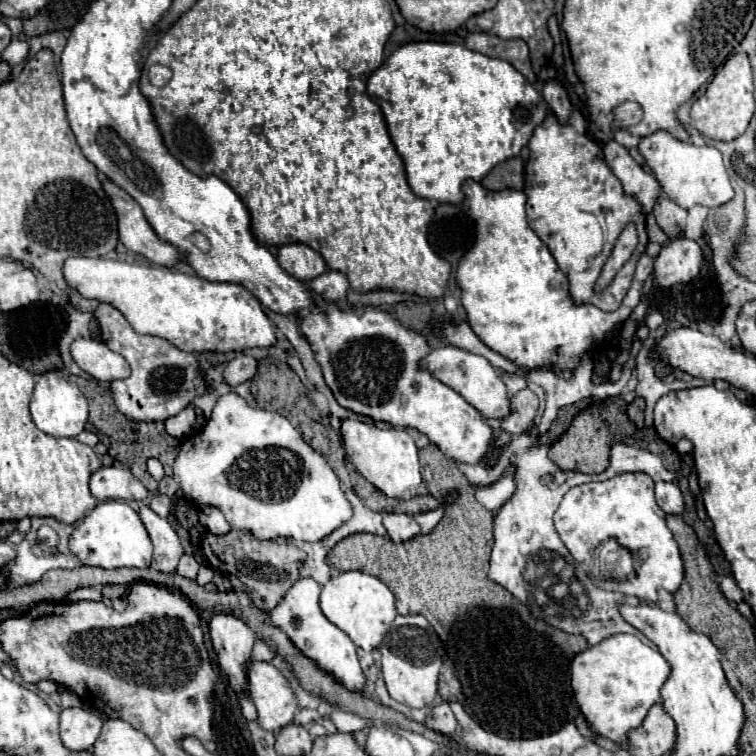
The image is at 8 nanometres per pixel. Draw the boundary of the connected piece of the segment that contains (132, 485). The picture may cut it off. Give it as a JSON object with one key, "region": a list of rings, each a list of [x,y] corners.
{"region":[[[115,461],[112,466],[101,467],[91,474],[91,494],[103,500],[145,500],[147,488],[131,474],[127,466]]]}

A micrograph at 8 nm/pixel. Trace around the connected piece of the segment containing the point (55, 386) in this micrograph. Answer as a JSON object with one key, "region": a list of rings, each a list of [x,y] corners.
{"region":[[[51,370],[39,376],[35,384],[35,392],[31,396],[31,418],[37,424],[37,428],[49,436],[65,436],[75,438],[83,432],[87,422],[87,398],[83,392],[67,382],[60,370]]]}

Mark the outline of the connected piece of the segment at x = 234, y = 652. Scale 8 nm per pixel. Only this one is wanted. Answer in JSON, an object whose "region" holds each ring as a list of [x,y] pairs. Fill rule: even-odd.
{"region":[[[217,614],[211,618],[209,622],[209,634],[211,634],[211,642],[213,642],[213,650],[217,654],[219,666],[221,670],[227,674],[231,688],[239,694],[239,704],[241,704],[241,714],[247,720],[255,720],[257,718],[257,710],[253,706],[253,702],[249,700],[247,692],[245,692],[245,678],[247,678],[247,666],[251,662],[251,650],[255,644],[255,634],[253,630],[239,618],[229,616],[229,614]]]}

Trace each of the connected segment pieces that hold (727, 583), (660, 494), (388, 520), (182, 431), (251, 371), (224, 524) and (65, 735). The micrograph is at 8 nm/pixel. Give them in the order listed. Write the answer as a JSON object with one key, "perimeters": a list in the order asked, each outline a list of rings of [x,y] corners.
{"perimeters":[[[[725,576],[723,580],[721,580],[721,592],[725,594],[725,598],[729,600],[729,602],[741,602],[743,600],[743,592],[739,590],[739,586],[735,584],[735,580],[733,578],[729,578],[729,576]]],[[[657,482],[655,484],[655,496],[657,504],[667,514],[683,514],[683,494],[675,482]]],[[[395,512],[383,514],[383,526],[393,542],[405,542],[421,534],[419,524],[409,514],[395,514]]],[[[187,406],[179,414],[165,420],[165,430],[173,438],[183,438],[183,436],[187,436],[191,432],[193,424],[195,424],[195,412],[193,412],[191,406]]],[[[237,354],[223,370],[223,380],[235,388],[247,380],[251,380],[257,372],[257,360],[249,354]]],[[[207,506],[207,508],[201,508],[201,510],[199,510],[199,522],[201,522],[211,534],[215,534],[215,536],[223,536],[223,534],[227,534],[227,532],[231,530],[231,526],[229,526],[229,522],[225,520],[223,512],[217,510],[217,508],[213,508],[213,506]]],[[[67,708],[61,712],[61,742],[73,752],[91,750],[101,734],[101,718],[85,708]]]]}

